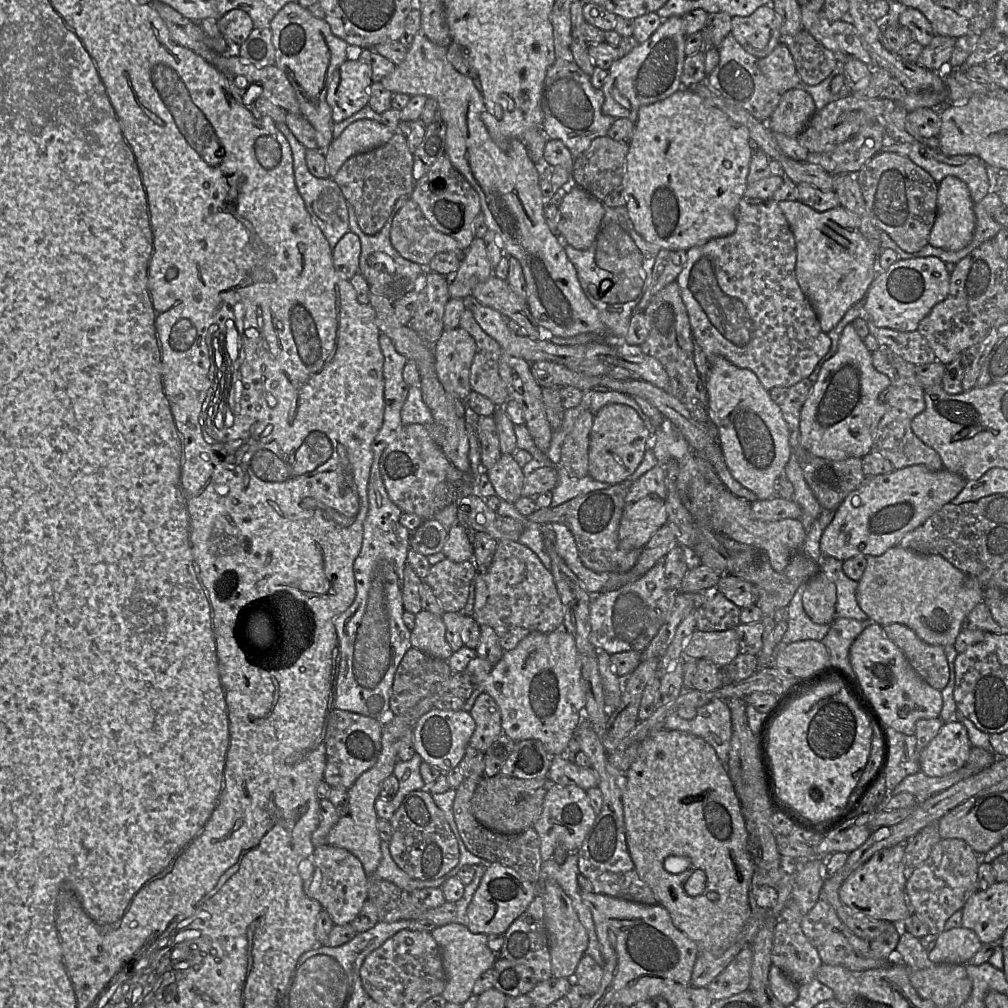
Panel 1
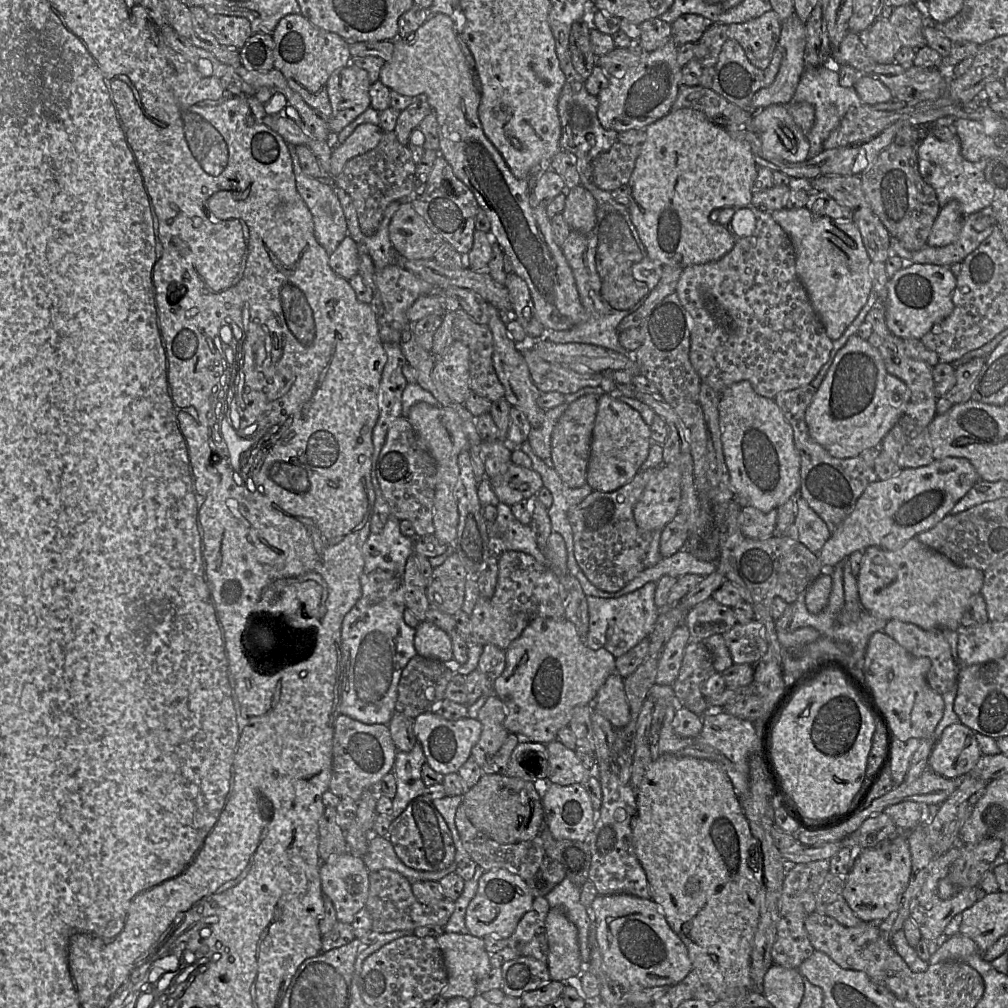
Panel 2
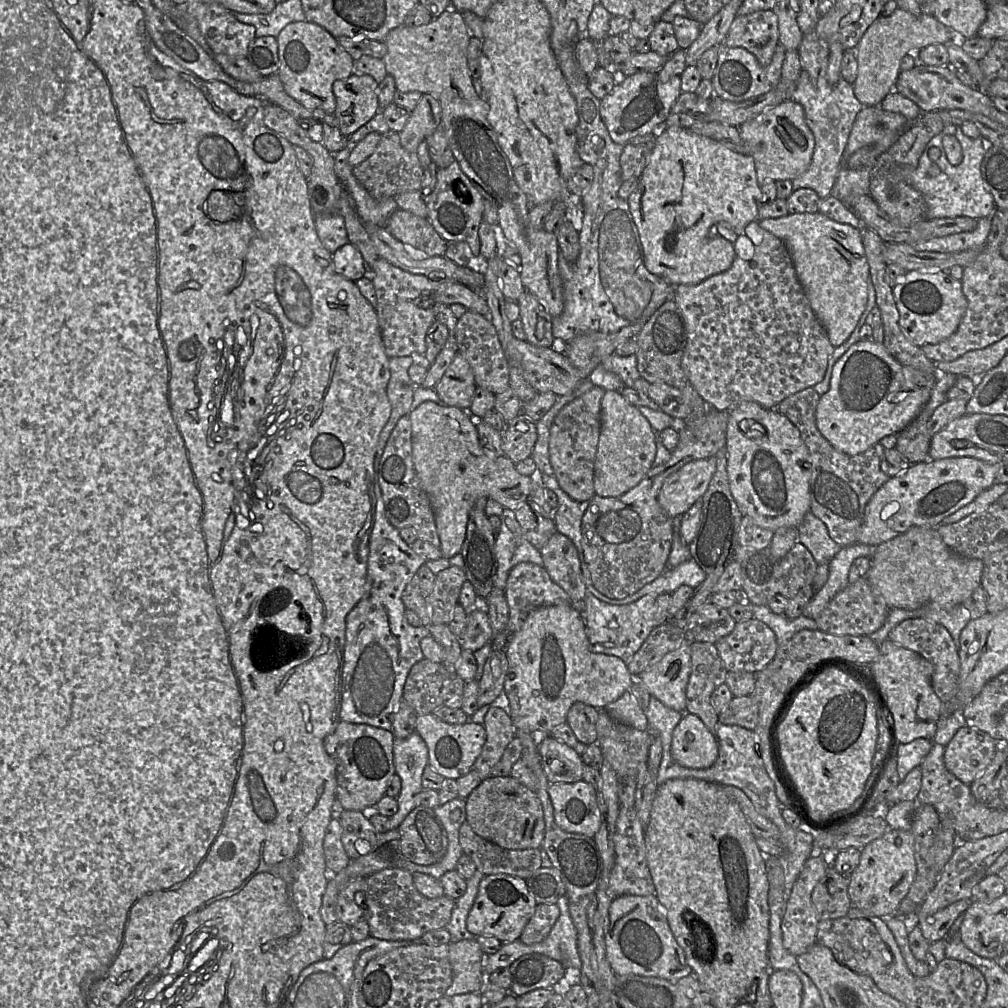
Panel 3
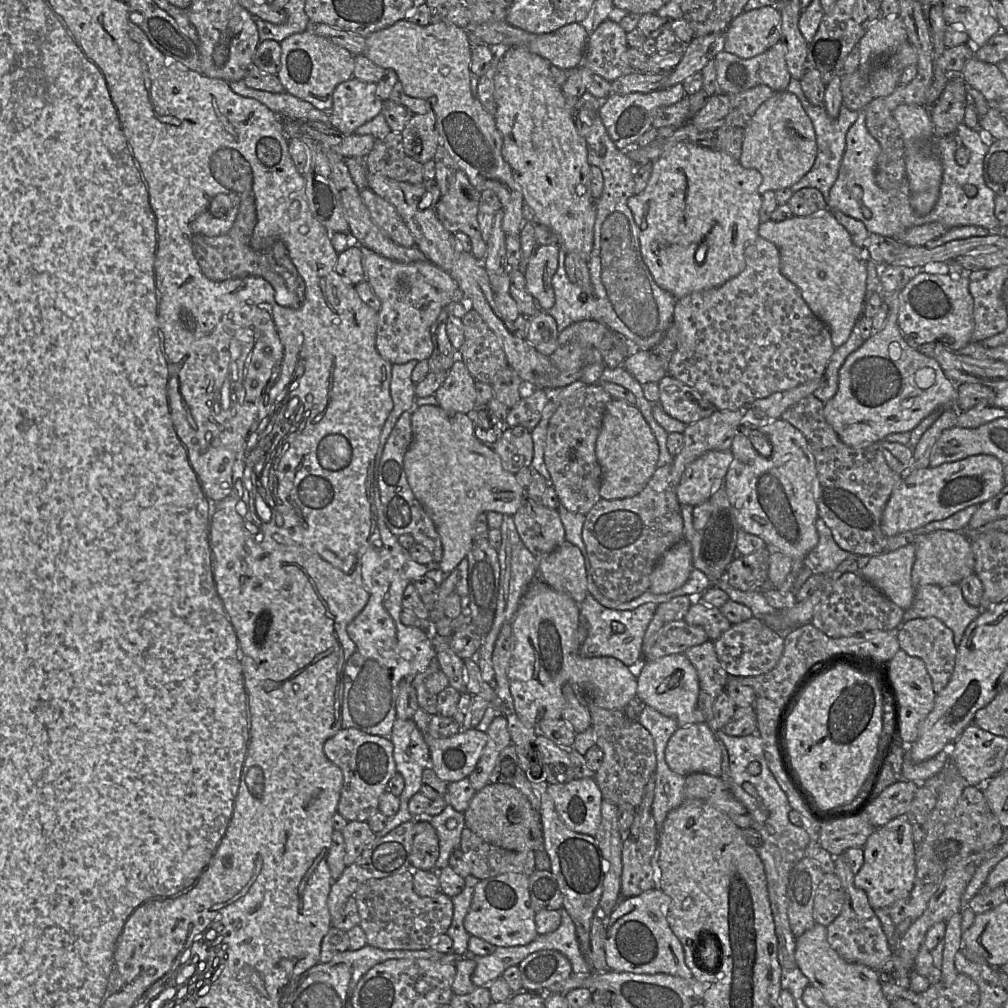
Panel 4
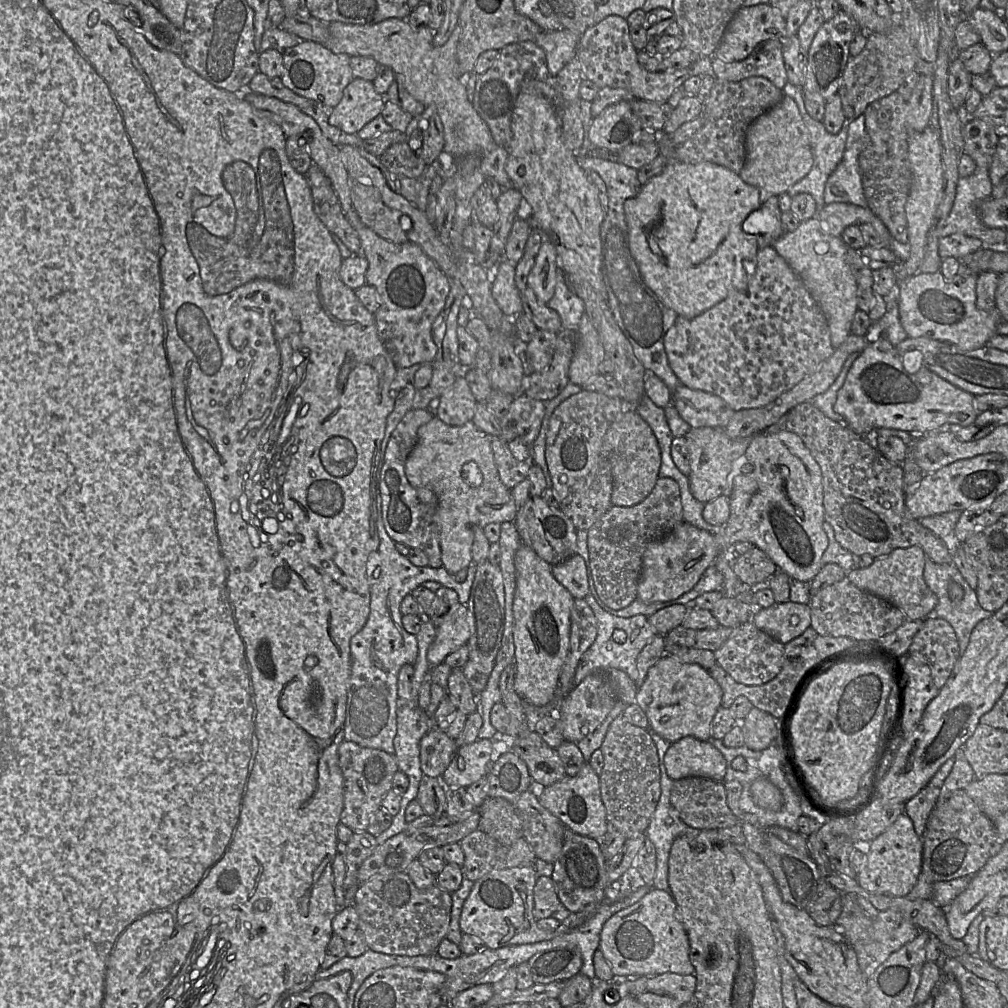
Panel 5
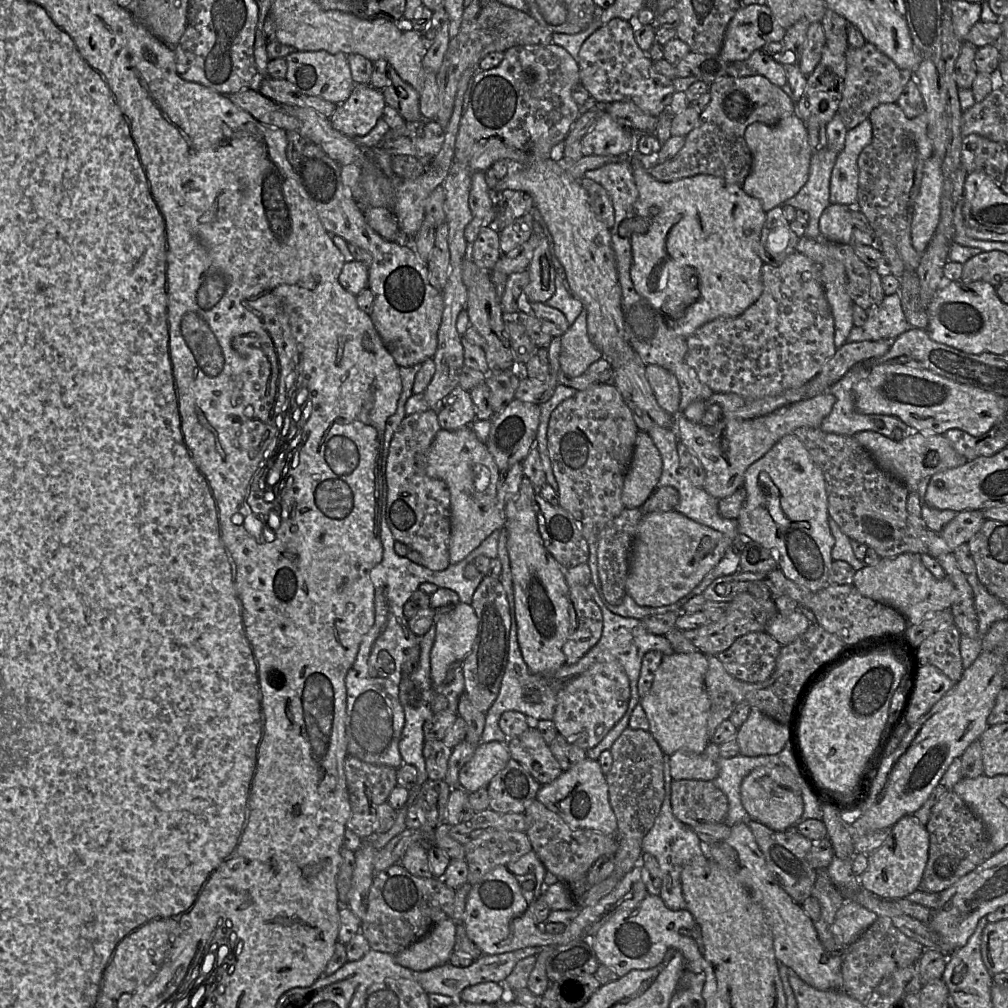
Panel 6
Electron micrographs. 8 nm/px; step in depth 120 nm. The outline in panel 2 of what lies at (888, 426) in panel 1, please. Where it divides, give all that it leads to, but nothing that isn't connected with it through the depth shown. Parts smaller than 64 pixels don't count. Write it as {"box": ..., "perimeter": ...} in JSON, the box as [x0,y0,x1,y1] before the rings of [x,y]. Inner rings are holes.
{"box":[878,334,937,468],"perimeter":[[[890,334],[878,348],[889,374],[902,380],[911,395],[906,410],[882,439],[879,450],[889,456],[900,468],[918,468],[929,465],[933,456],[928,427],[936,414],[937,395],[934,390],[932,367],[906,354],[903,338]]]}

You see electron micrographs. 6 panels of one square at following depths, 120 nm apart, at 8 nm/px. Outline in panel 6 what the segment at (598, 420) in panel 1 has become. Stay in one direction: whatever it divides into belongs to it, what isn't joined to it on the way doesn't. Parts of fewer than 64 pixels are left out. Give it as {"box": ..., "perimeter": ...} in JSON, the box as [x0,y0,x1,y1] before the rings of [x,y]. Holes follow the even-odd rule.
{"box":[621,432,662,509],"perimeter":[[[648,432],[637,433],[633,457],[624,478],[621,500],[625,508],[634,509],[658,487],[662,458]]]}

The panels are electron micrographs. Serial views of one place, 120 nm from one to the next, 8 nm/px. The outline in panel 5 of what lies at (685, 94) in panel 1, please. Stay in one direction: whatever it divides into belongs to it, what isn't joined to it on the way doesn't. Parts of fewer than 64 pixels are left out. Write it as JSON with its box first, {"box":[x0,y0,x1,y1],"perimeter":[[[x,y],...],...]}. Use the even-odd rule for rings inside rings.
{"box":[624,159,761,319],"perimeter":[[[667,159],[667,164],[662,173],[652,177],[647,183],[641,185],[638,195],[634,198],[627,199],[624,203],[626,222],[629,229],[630,253],[638,266],[644,283],[658,296],[665,306],[674,310],[678,316],[688,319],[700,315],[723,301],[729,295],[746,290],[749,282],[749,275],[751,275],[756,268],[759,246],[758,235],[744,232],[742,225],[744,220],[752,212],[758,210],[761,205],[759,189],[747,184],[742,180],[739,174],[724,166],[712,162],[689,164],[675,159]],[[749,261],[755,261],[755,266],[748,274]]]}

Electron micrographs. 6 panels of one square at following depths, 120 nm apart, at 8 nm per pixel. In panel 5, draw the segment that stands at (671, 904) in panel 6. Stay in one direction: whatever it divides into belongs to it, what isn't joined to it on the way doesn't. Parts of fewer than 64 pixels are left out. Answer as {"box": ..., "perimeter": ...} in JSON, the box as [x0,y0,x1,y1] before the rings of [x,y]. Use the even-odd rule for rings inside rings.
{"box":[645,726,690,891],"perimeter":[[[650,726],[646,730],[649,732],[658,752],[661,795],[645,835],[656,849],[656,874],[653,887],[669,891],[668,859],[670,849],[673,841],[683,835],[690,827],[681,820],[670,802],[674,781],[667,774],[664,756],[671,743],[656,734]]]}

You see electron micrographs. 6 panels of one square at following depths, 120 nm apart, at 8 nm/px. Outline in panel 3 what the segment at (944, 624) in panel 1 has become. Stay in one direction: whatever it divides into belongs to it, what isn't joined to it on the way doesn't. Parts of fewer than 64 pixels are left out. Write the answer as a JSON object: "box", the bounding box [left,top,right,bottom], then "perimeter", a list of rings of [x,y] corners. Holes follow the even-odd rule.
{"box":[865,526,983,609],"perimeter":[[[916,526],[877,546],[865,577],[889,608],[917,609],[925,604],[951,608],[961,604],[981,585],[983,561],[953,553],[936,527]]]}

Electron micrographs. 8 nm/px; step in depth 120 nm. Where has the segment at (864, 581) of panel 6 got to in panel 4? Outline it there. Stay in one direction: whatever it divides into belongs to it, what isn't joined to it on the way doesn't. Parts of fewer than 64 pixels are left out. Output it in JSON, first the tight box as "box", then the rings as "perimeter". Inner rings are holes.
{"box":[858,543,916,610],"perimeter":[[[910,543],[885,554],[872,555],[858,573],[893,603],[906,610],[911,606],[916,591],[911,580],[915,554],[915,544]]]}

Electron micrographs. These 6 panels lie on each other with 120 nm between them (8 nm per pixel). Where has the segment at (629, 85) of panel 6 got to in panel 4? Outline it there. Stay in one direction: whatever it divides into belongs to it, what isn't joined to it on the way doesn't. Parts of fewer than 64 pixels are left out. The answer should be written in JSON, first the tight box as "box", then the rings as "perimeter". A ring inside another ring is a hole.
{"box":[581,21,726,88],"perimeter":[[[603,21],[589,34],[581,65],[609,82],[634,72],[627,62],[626,34],[619,23]],[[726,32],[694,37],[686,45],[685,53],[676,68],[668,75],[661,88],[669,88],[683,82],[713,60],[716,55],[724,51]]]}

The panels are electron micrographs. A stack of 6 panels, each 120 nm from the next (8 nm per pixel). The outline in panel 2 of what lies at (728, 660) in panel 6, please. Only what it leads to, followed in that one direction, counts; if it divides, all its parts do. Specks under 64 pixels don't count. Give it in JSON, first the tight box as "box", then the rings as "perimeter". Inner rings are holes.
{"box":[723,619,767,664],"perimeter":[[[754,619],[747,624],[737,624],[723,634],[734,664],[754,664],[767,652],[765,627]]]}

